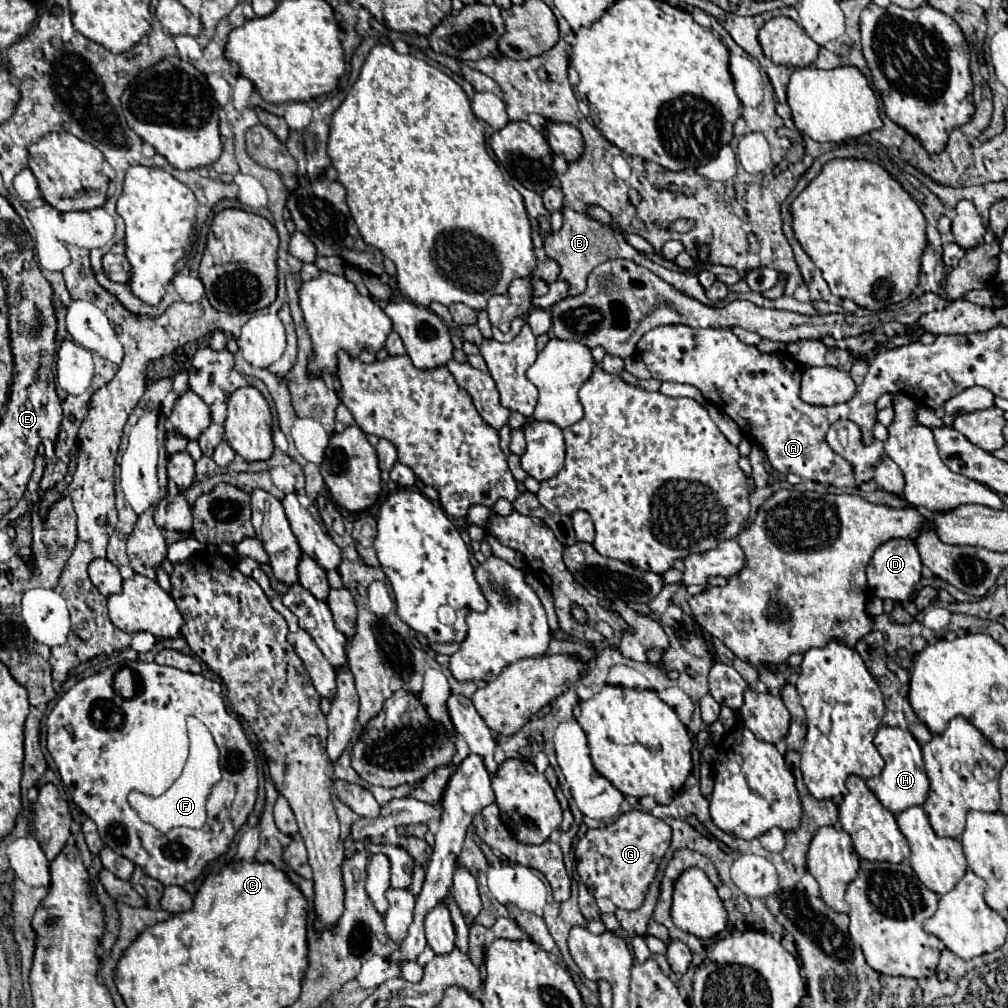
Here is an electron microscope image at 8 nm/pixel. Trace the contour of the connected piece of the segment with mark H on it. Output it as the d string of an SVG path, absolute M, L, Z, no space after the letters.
M880 725L880 729L874 737L874 745L880 751L882 759L886 761L886 765L878 777L866 779L866 785L872 789L872 793L878 797L878 801L882 801L882 805L886 805L886 809L890 809L894 815L902 813L904 809L908 809L912 805L922 805L928 797L930 781L926 775L922 749L920 749L918 741L912 737L912 733L902 731L900 727Z

